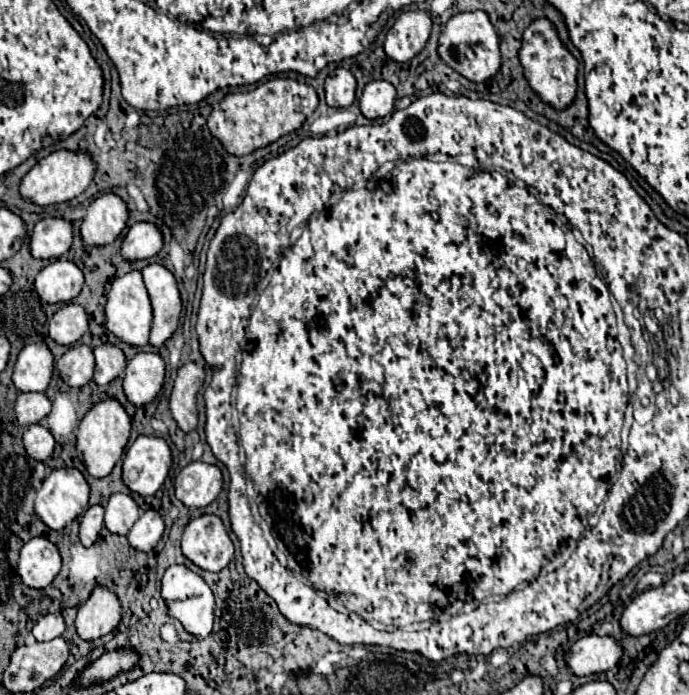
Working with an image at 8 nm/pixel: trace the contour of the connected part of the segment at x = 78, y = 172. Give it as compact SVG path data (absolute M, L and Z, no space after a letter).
M58 150L42 158L34 168L30 168L30 172L20 182L20 196L38 206L54 206L80 196L88 188L92 178L94 178L94 162L90 160L90 156L80 152Z

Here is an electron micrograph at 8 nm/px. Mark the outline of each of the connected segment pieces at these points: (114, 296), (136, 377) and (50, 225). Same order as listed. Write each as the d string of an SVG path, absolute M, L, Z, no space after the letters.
M130 272L122 278L116 278L108 290L108 302L106 302L106 330L112 332L118 340L130 346L146 346L148 334L152 324L152 308L148 300L148 292L142 282L140 272Z
M138 352L124 370L124 394L130 404L146 406L150 404L164 384L164 362L154 352Z
M44 218L30 234L30 254L38 260L64 256L72 246L72 224L64 218Z

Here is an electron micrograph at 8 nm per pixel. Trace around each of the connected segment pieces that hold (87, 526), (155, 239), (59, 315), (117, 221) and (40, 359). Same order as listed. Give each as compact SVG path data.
M90 506L82 518L80 518L80 542L82 546L90 548L94 540L98 538L100 528L104 526L104 508L102 506Z
M138 222L124 236L120 254L124 260L134 262L156 256L160 248L162 248L162 234L158 232L158 228L148 222Z
M78 304L62 306L50 320L48 336L62 346L70 346L88 330L88 314Z
M116 194L98 196L86 210L80 234L86 246L108 246L124 230L128 210Z
M44 342L22 348L14 364L12 382L18 392L44 392L54 370L54 358Z

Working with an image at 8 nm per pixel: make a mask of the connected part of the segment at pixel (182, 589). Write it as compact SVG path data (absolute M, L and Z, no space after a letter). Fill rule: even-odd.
M178 564L170 566L162 578L162 598L168 606L168 614L176 618L188 634L196 638L210 636L212 622L214 622L214 594L198 574L194 574L186 566L178 566Z

